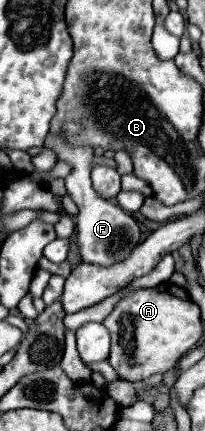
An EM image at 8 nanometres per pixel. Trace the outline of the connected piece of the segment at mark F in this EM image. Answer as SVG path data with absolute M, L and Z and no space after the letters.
M48 135L46 147L58 153L58 159L72 163L72 173L66 177L66 191L72 197L72 201L78 205L76 215L76 231L78 231L78 251L84 263L92 265L112 265L120 263L120 259L126 259L132 253L132 247L140 243L140 227L136 219L128 213L124 213L118 205L102 199L96 195L90 183L90 161L94 157L92 147L68 147L60 143L58 137Z

